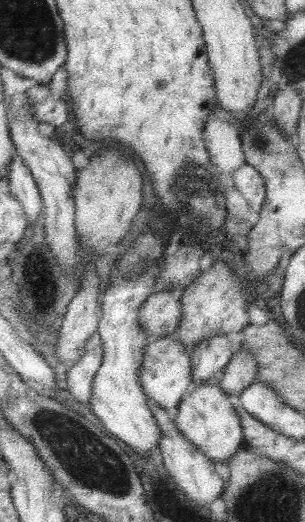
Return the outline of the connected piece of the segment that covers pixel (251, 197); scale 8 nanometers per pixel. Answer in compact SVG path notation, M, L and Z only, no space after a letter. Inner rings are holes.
M241 164L230 174L232 183L236 191L240 192L250 210L254 213L259 212L262 202L264 202L265 188L262 177L250 164Z

